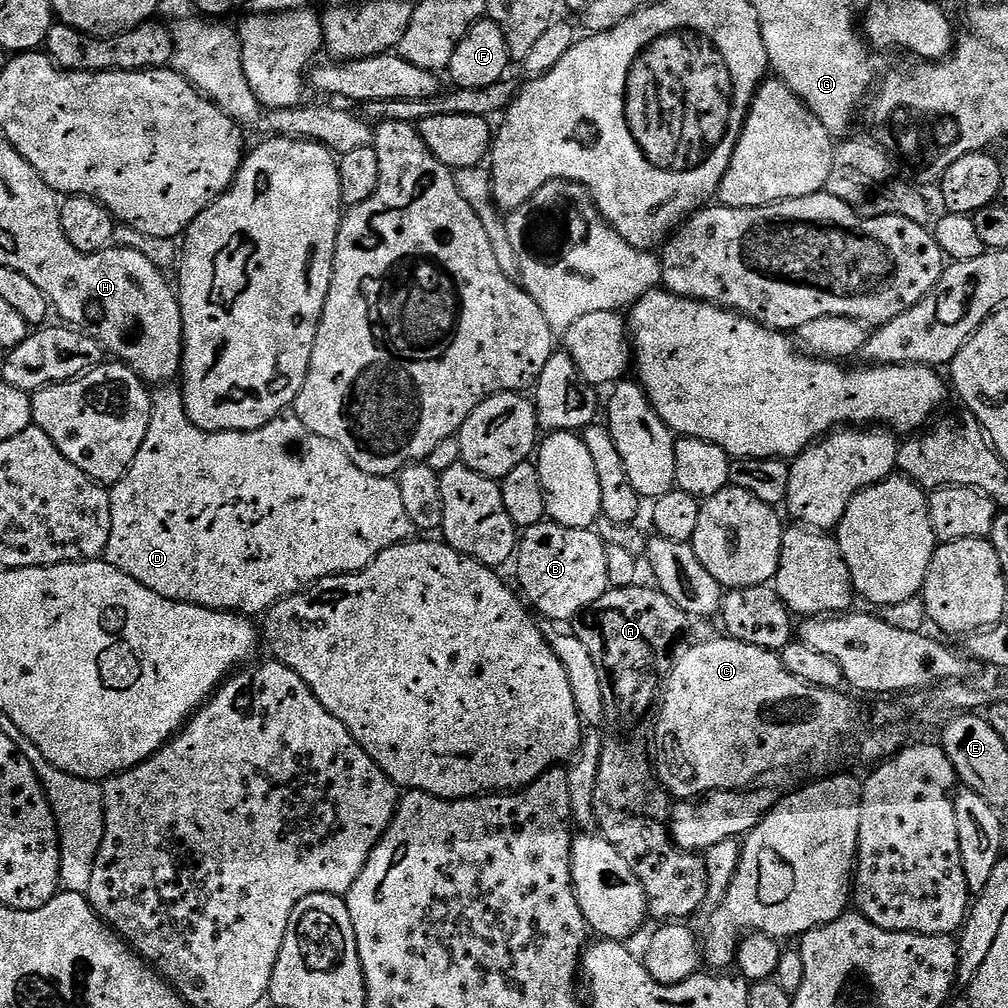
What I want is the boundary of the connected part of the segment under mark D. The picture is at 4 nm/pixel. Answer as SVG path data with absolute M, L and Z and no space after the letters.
M172 382L159 385L152 392L150 430L146 432L146 438L134 462L128 467L128 473L119 482L111 485L110 495L112 526L106 553L109 564L122 570L122 574L130 574L130 578L142 582L146 590L162 594L162 598L213 608L219 612L239 612L241 616L249 618L267 613L279 600L303 592L328 576L346 576L364 571L370 566L370 562L374 562L374 558L378 558L378 554L382 554L382 550L405 543L414 532L410 518L406 514L406 505L402 502L402 490L395 479L358 470L358 466L350 462L342 446L334 446L334 442L306 430L306 426L302 426L302 422L295 414L275 416L266 426L249 432L207 432L190 422L190 418L184 412L184 393Z

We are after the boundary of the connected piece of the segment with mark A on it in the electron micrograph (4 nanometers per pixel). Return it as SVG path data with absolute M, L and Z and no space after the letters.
M633 586L631 588L613 588L609 587L608 593L594 605L594 612L600 615L600 632L604 635L604 660L602 656L602 672L606 677L604 680L604 719L606 721L606 735L604 736L604 749L602 750L602 762L598 770L598 786L594 786L594 814L596 815L595 827L600 828L599 835L603 839L610 842L610 846L614 846L614 850L618 850L618 854L622 854L622 858L626 858L626 863L630 866L630 870L634 870L634 874L638 878L638 882L642 882L642 890L648 899L648 915L656 922L684 922L692 916L704 904L704 899L708 896L708 868L704 865L705 857L695 852L683 852L680 848L672 843L672 834L670 825L672 823L672 809L674 807L673 797L667 788L660 783L657 773L654 771L654 760L648 757L648 748L644 744L639 744L631 732L643 722L648 716L648 711L657 707L658 701L662 696L662 681L667 677L670 671L670 657L673 655L672 643L687 630L690 624L690 618L678 605L670 598L666 598L666 594L655 586L649 588L640 588L641 586Z

